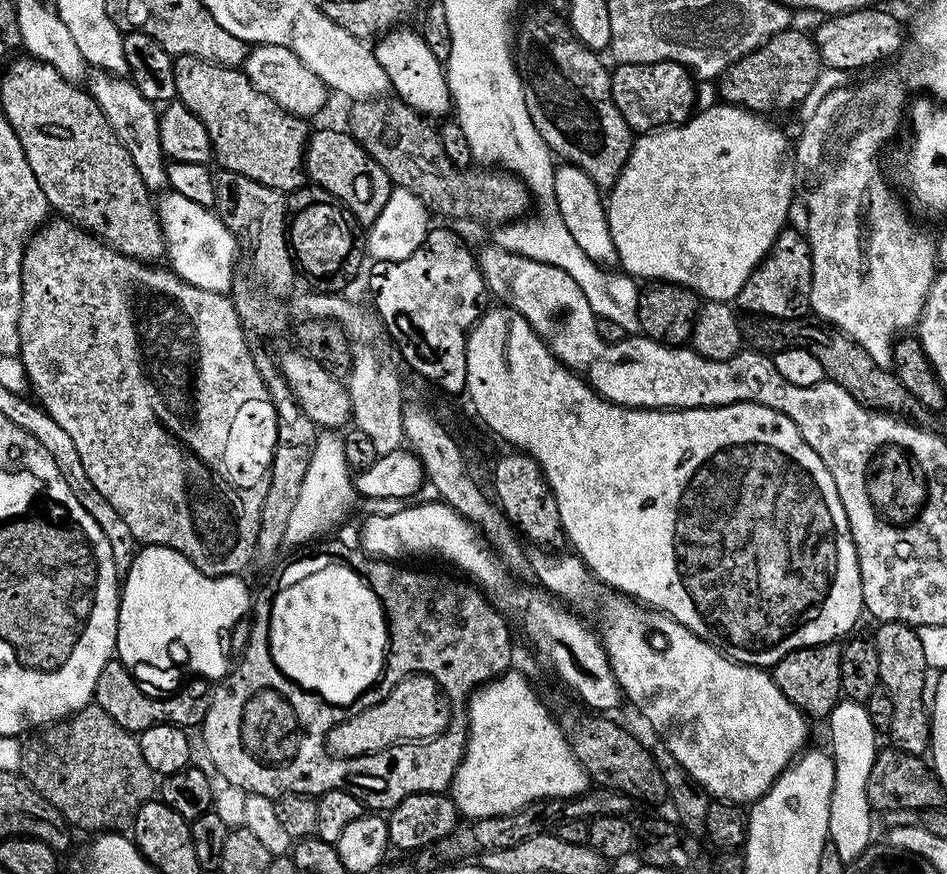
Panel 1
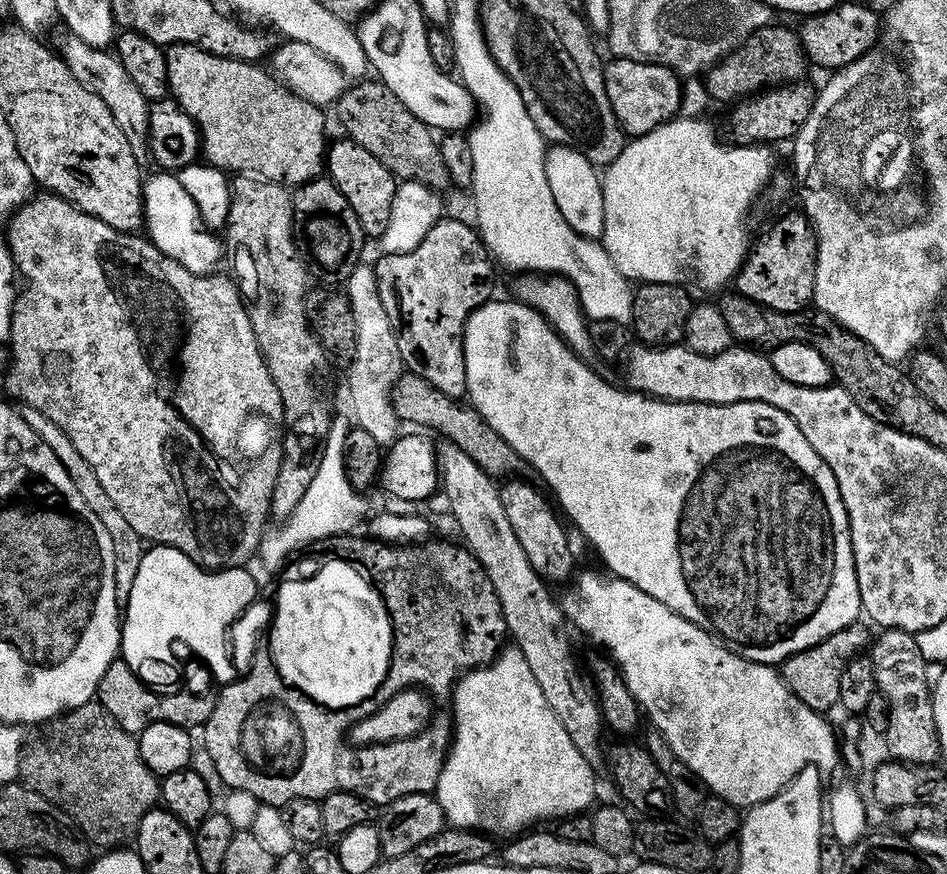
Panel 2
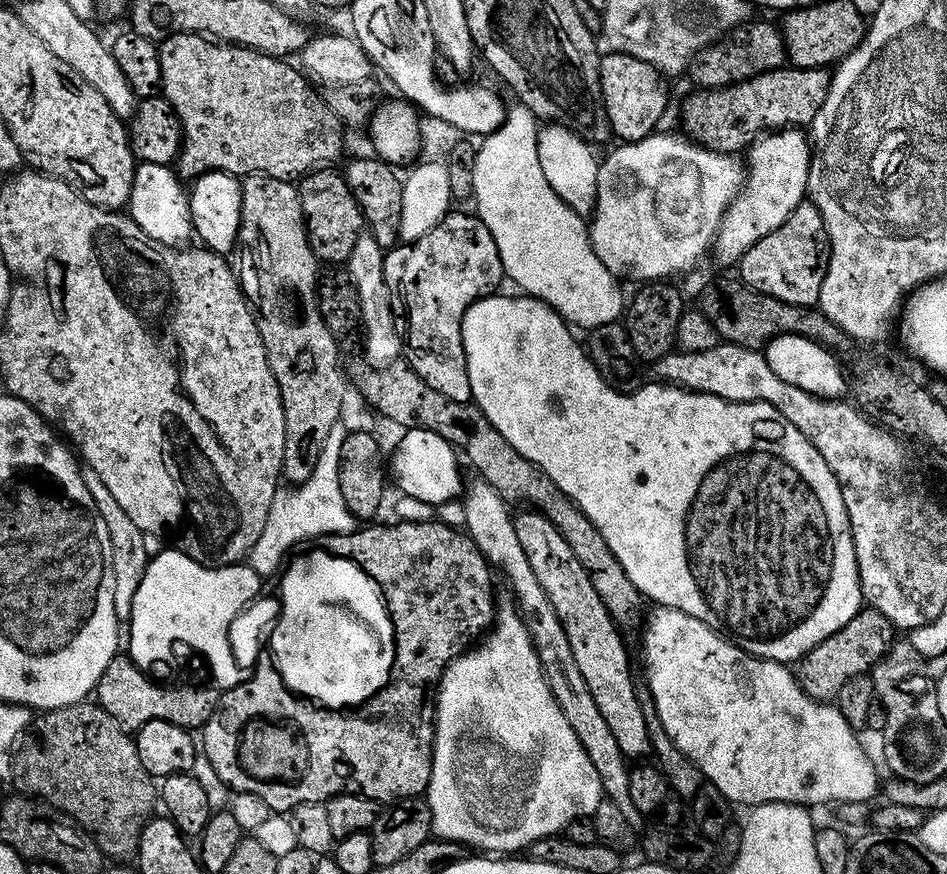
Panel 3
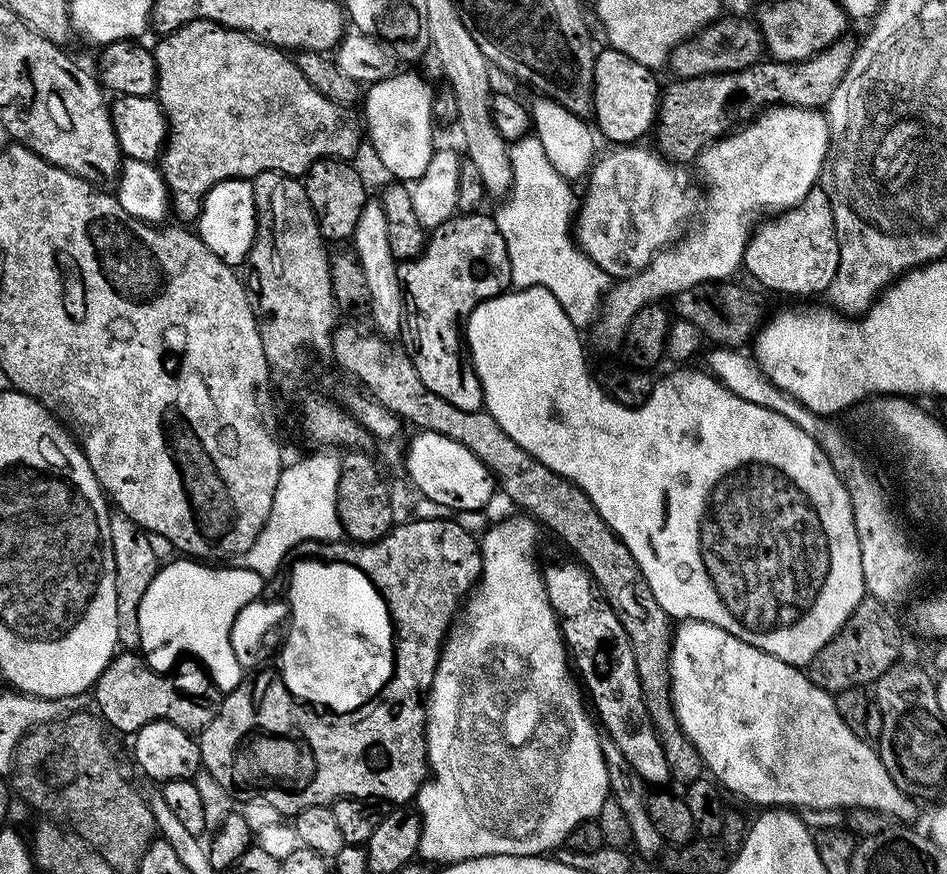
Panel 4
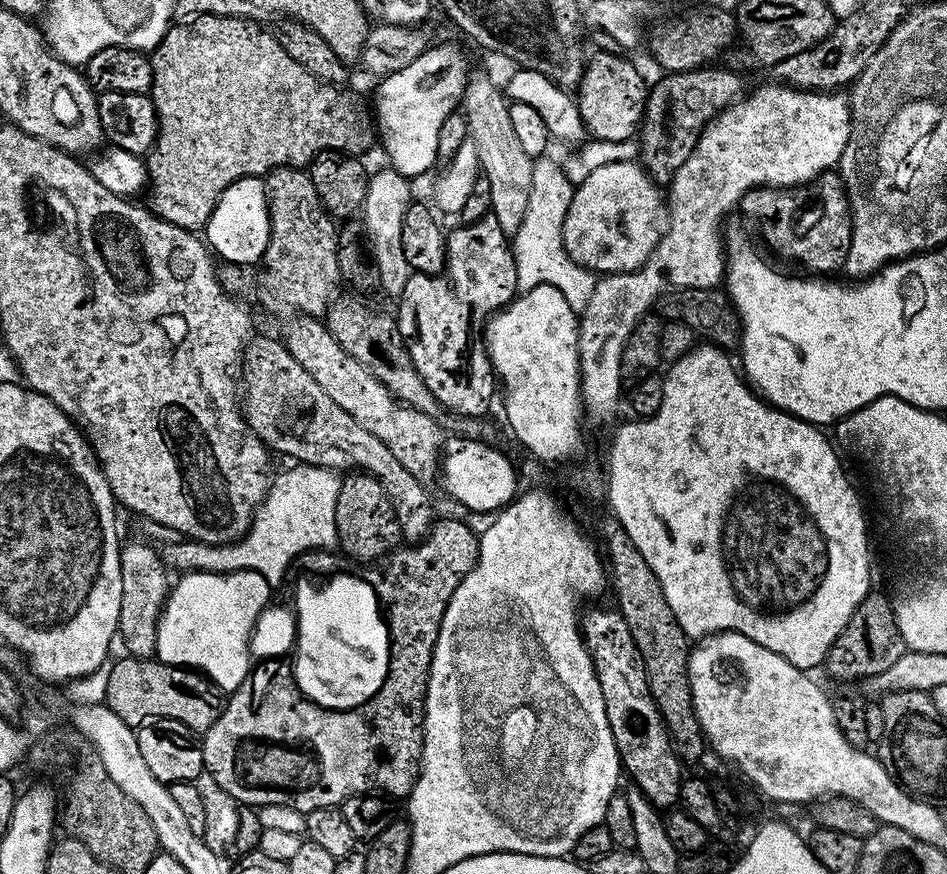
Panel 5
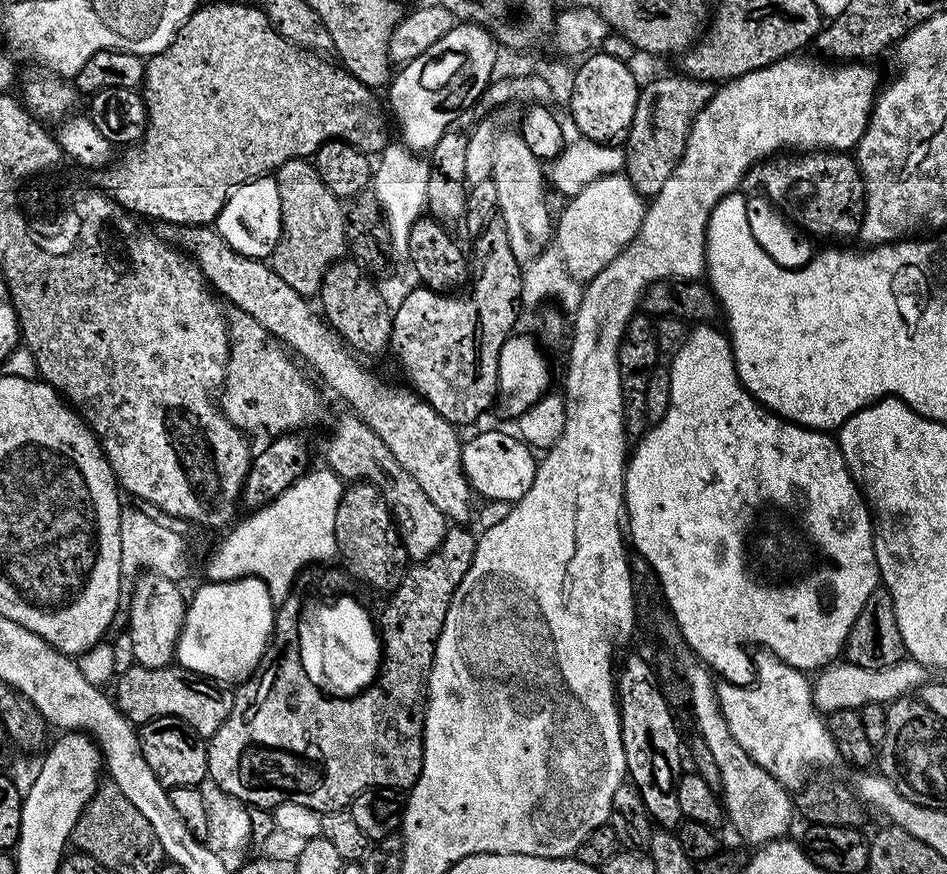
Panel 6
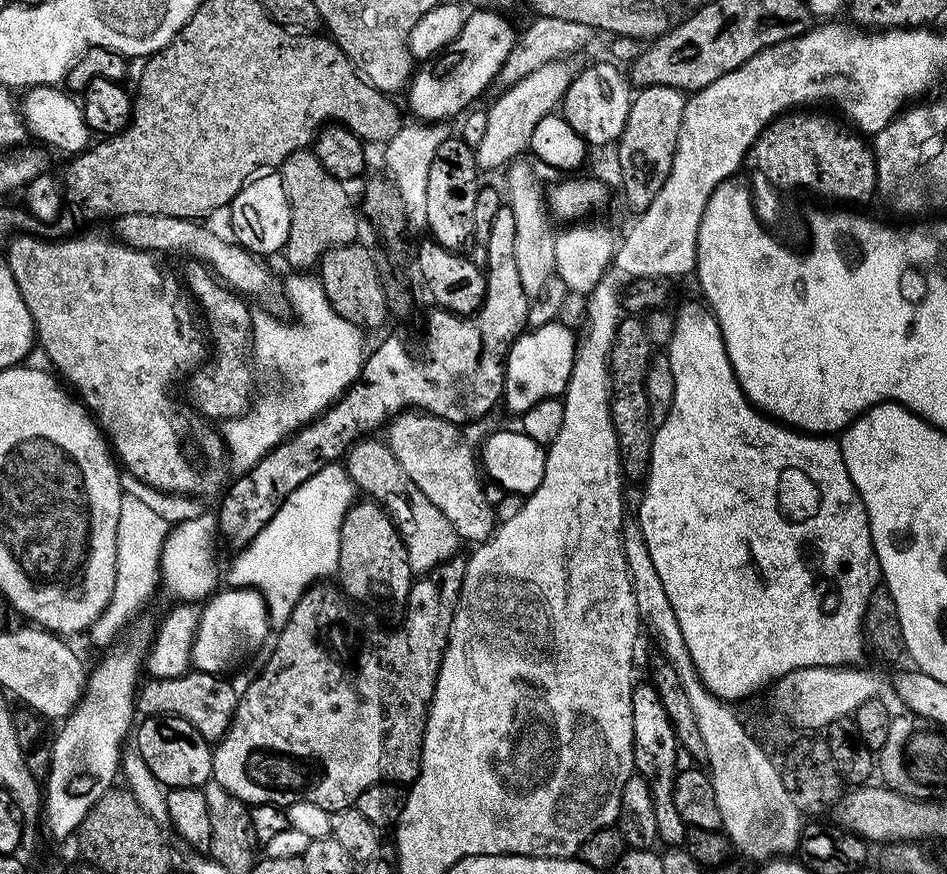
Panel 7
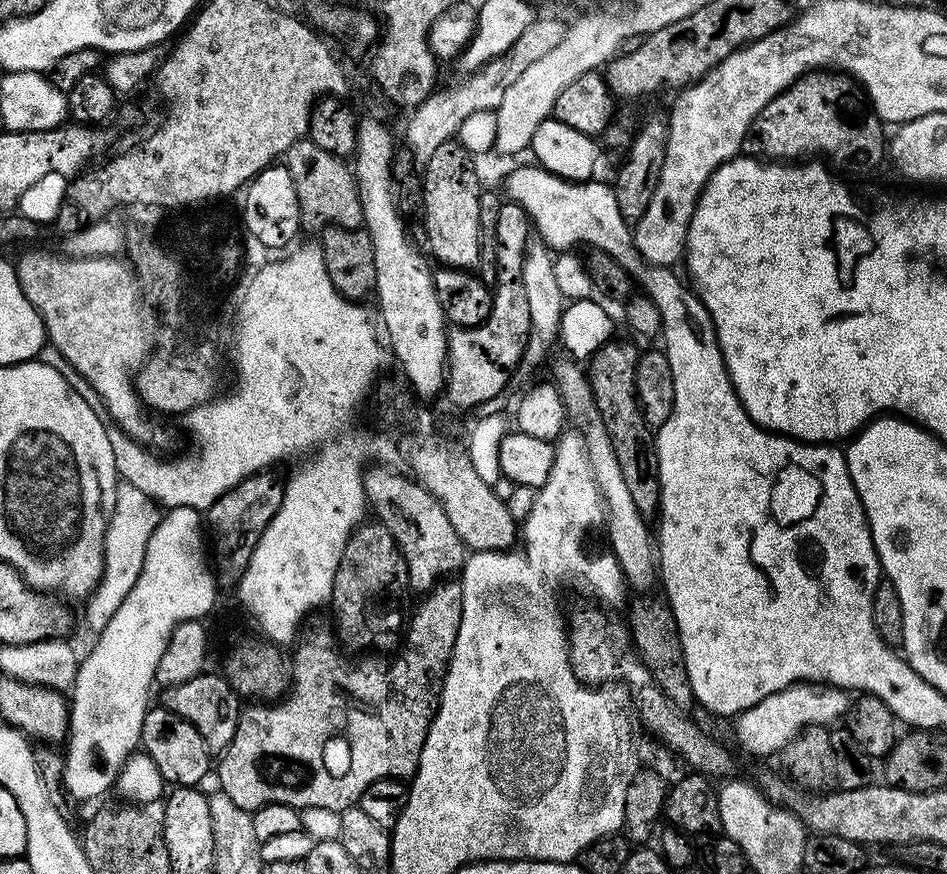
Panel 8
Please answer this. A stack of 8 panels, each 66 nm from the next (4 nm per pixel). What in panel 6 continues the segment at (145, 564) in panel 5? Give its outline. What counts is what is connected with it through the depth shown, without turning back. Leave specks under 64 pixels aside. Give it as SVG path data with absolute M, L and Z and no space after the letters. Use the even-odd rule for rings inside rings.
M153 571L135 577L136 589L132 601L126 604L128 640L132 643L132 660L147 668L167 668L176 654L176 639L184 625L186 596L180 593L181 585Z

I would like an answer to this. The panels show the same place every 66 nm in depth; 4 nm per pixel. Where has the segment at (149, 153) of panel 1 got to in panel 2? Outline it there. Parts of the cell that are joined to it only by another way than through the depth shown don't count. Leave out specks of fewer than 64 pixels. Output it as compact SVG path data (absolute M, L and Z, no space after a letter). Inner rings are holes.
M67 35L66 40L60 49L60 55L67 64L74 78L84 87L94 91L114 114L114 122L118 122L118 127L122 134L126 134L126 142L137 150L144 150L148 147L148 106L149 101L145 98L138 86L131 81L130 74L122 66L117 57L105 49L90 47L88 43L82 42L76 36Z

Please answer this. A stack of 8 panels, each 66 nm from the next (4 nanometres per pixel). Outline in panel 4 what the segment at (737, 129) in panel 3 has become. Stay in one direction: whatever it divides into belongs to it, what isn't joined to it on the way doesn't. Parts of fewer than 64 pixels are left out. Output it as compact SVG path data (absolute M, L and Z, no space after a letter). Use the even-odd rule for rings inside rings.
M845 38L798 62L764 58L741 72L673 79L673 84L663 89L656 109L655 147L669 162L688 162L684 160L699 157L708 143L727 136L742 122L755 120L765 108L789 104L795 108L823 109L831 105L857 47L855 39Z

